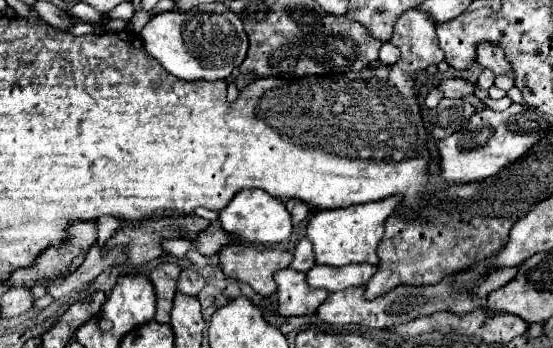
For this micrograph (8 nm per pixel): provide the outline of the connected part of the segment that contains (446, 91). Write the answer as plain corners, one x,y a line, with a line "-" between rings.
446,78
438,84
438,88
442,90
444,98
462,98
466,94
474,92
474,84
466,82
466,80
456,80
456,78

